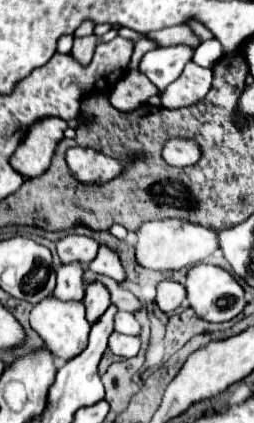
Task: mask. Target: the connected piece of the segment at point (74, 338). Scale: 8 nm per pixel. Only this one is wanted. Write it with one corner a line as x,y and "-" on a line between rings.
50,295
44,301
34,305
30,313
30,325
44,339
46,347
60,359
72,359
84,351
84,345
88,345
90,325
88,319
84,317
82,301
56,301
56,297

